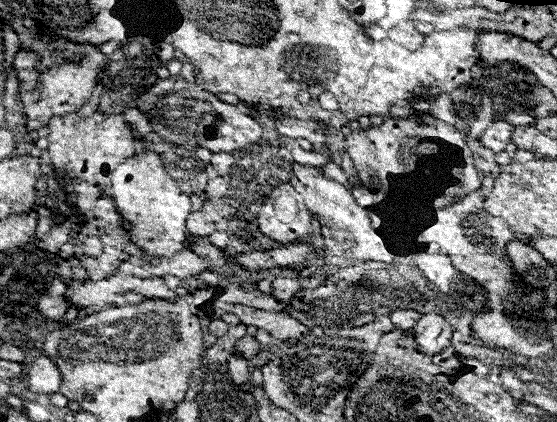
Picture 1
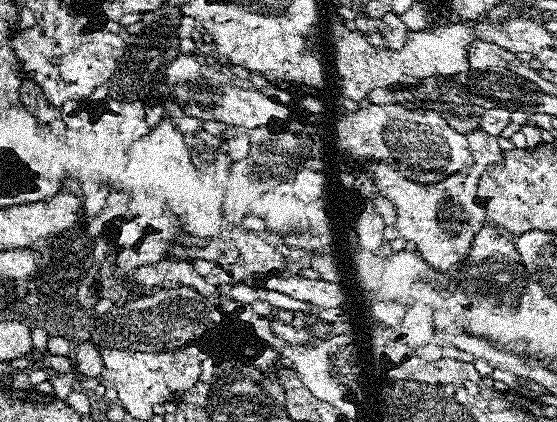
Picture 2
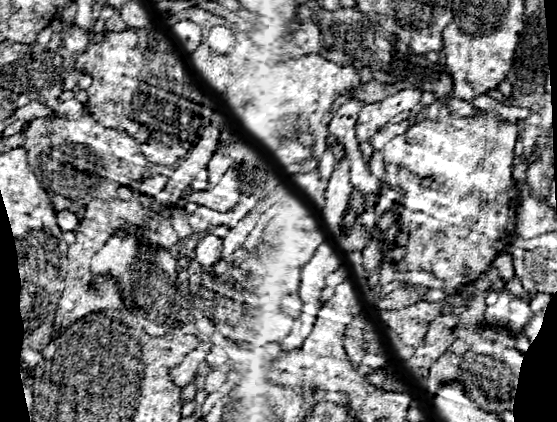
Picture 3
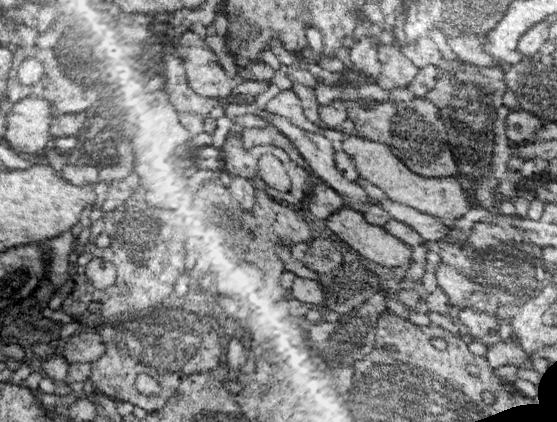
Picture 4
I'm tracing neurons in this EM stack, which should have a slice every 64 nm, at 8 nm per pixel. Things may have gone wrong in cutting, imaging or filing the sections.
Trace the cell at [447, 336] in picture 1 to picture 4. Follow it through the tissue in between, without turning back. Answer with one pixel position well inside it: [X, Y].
[437, 303]

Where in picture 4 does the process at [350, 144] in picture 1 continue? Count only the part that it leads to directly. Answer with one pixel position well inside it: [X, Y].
[416, 133]

